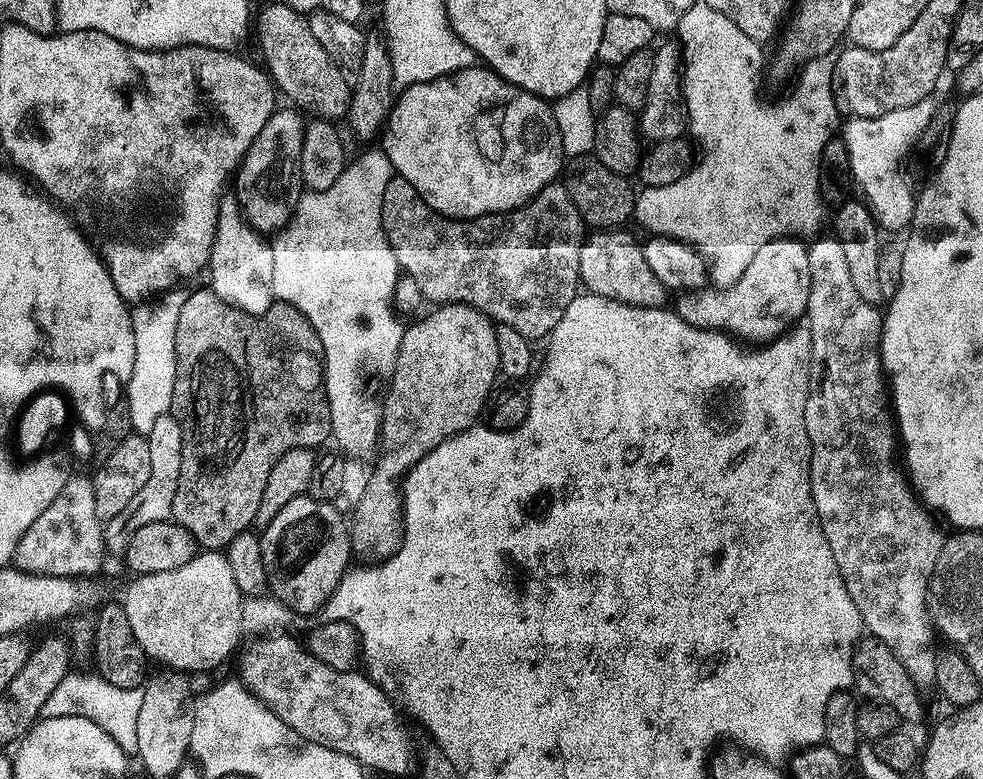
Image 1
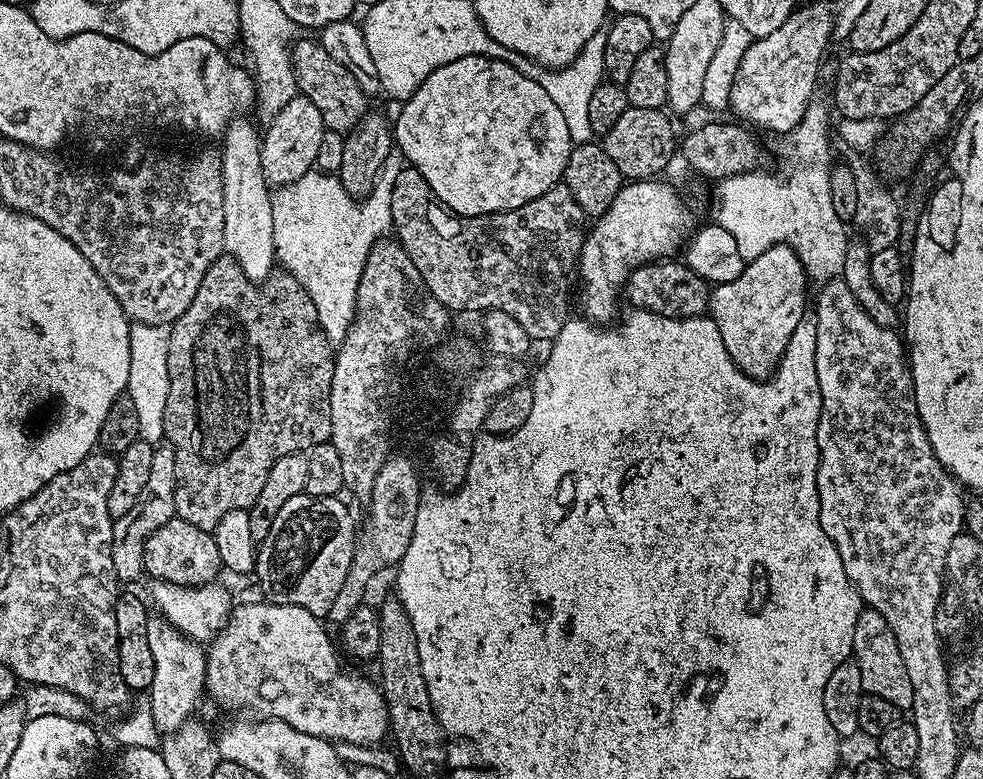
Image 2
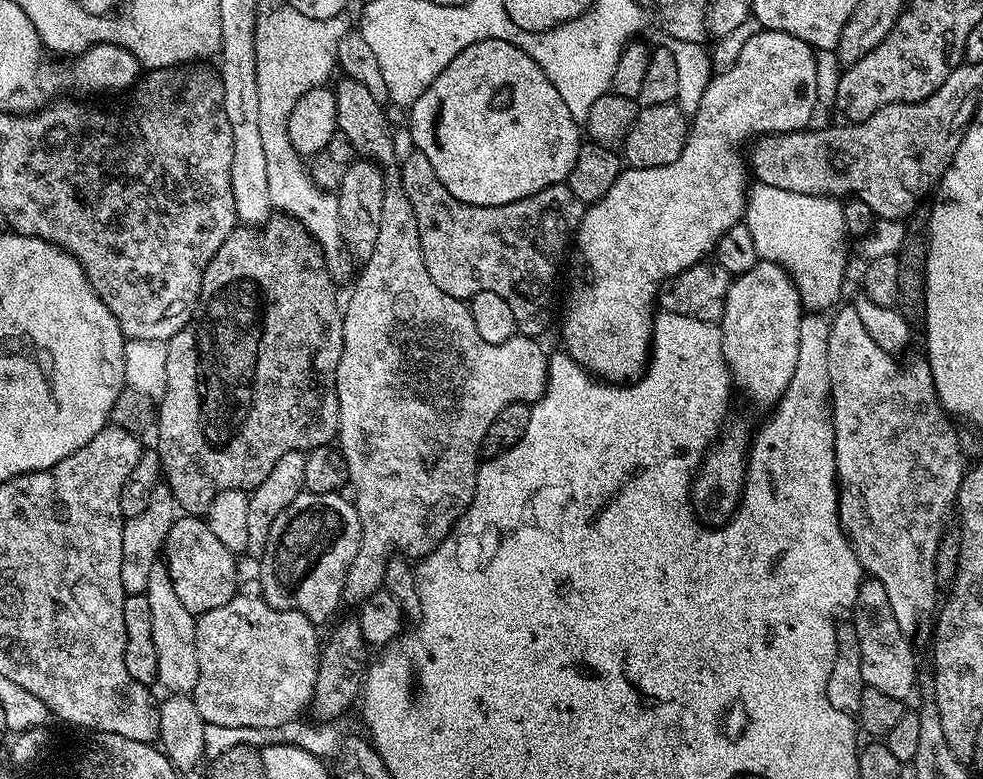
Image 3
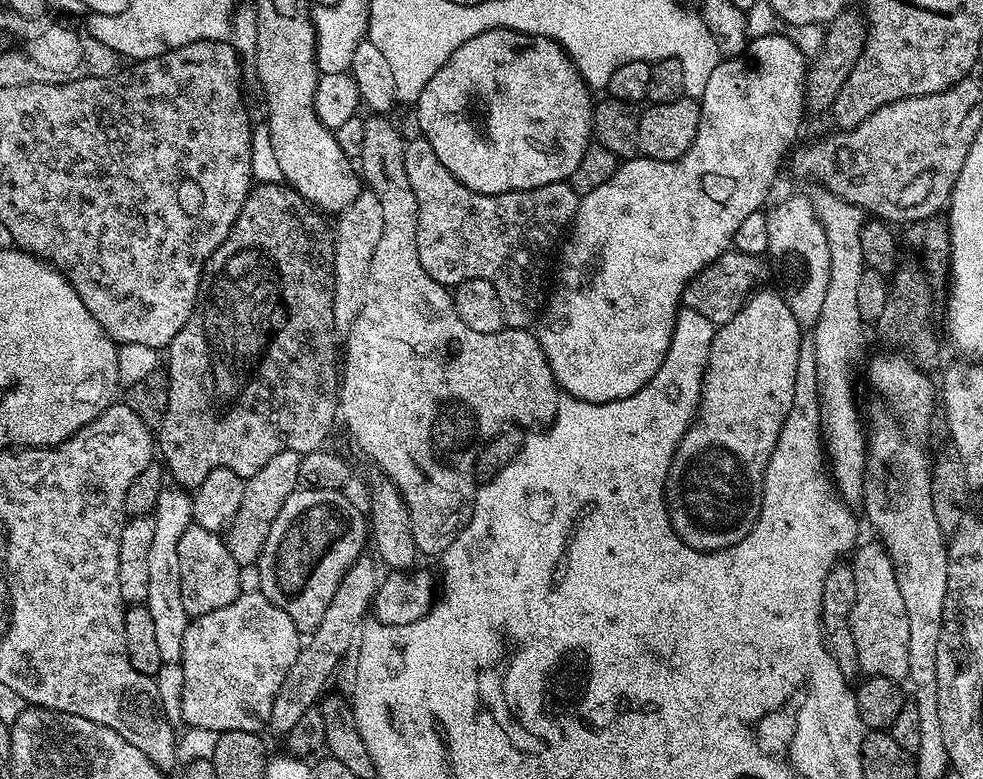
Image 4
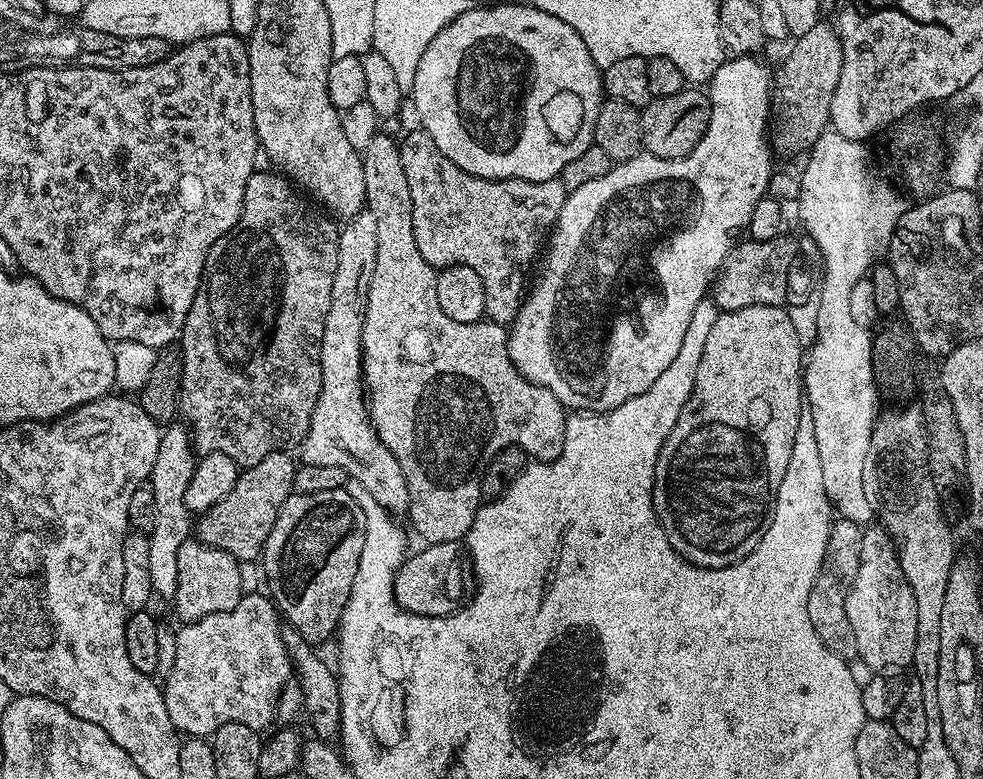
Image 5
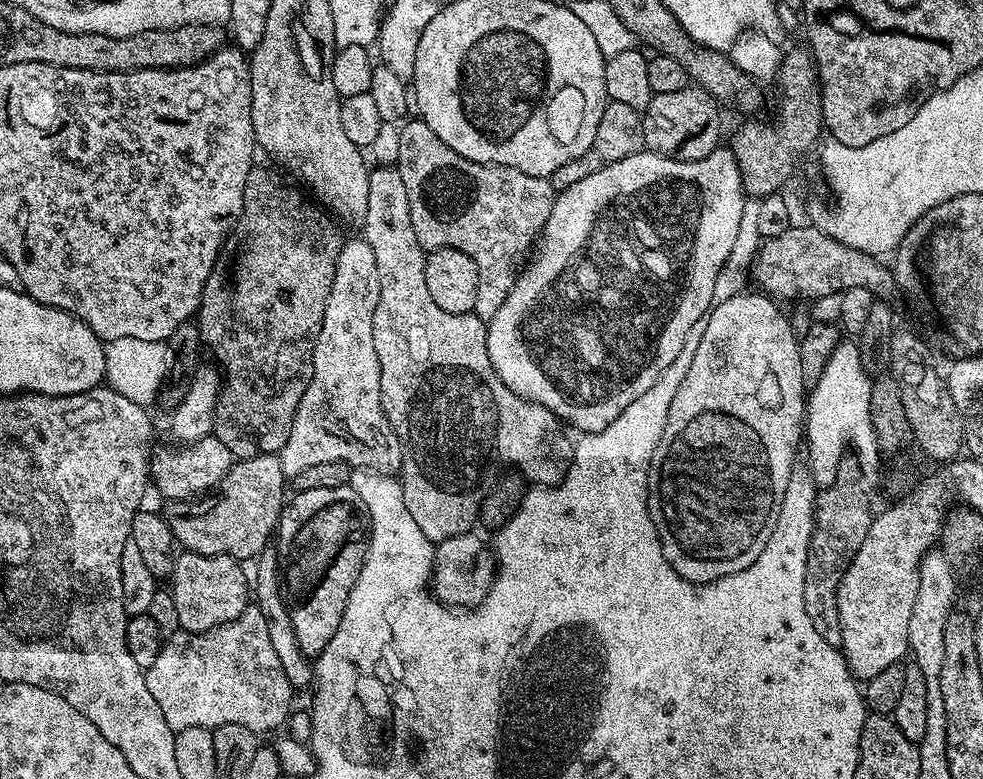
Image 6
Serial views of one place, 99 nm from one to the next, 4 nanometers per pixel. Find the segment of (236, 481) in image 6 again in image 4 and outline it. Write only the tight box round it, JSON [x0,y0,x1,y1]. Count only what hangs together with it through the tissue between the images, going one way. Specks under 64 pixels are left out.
[222,450,301,565]

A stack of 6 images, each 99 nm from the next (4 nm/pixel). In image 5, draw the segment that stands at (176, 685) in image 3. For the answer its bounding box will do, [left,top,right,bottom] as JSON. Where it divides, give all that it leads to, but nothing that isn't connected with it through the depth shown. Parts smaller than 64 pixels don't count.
[147,422,198,597]

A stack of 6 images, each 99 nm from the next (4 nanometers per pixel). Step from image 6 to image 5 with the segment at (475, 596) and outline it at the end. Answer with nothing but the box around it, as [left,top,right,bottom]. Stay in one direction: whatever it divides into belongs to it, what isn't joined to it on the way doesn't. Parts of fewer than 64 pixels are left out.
[394,542,474,616]

